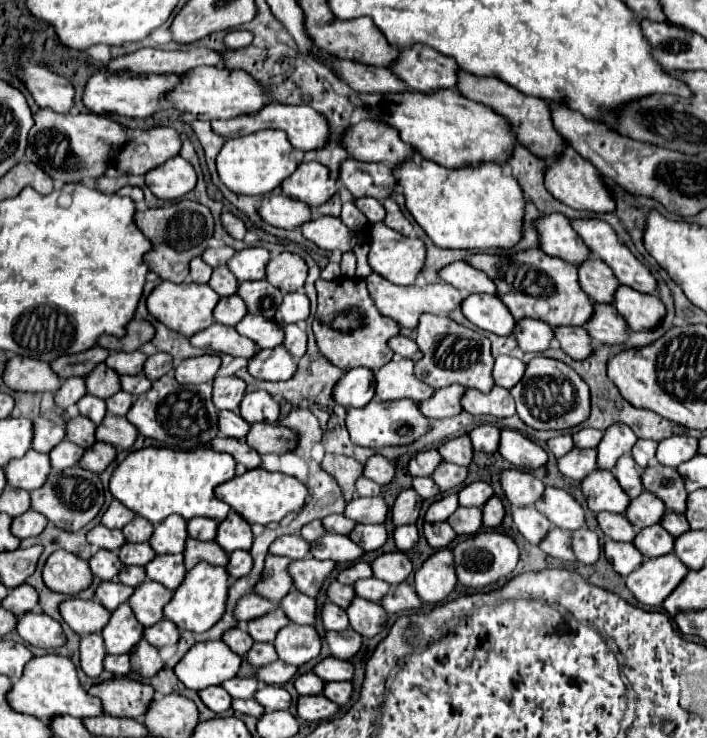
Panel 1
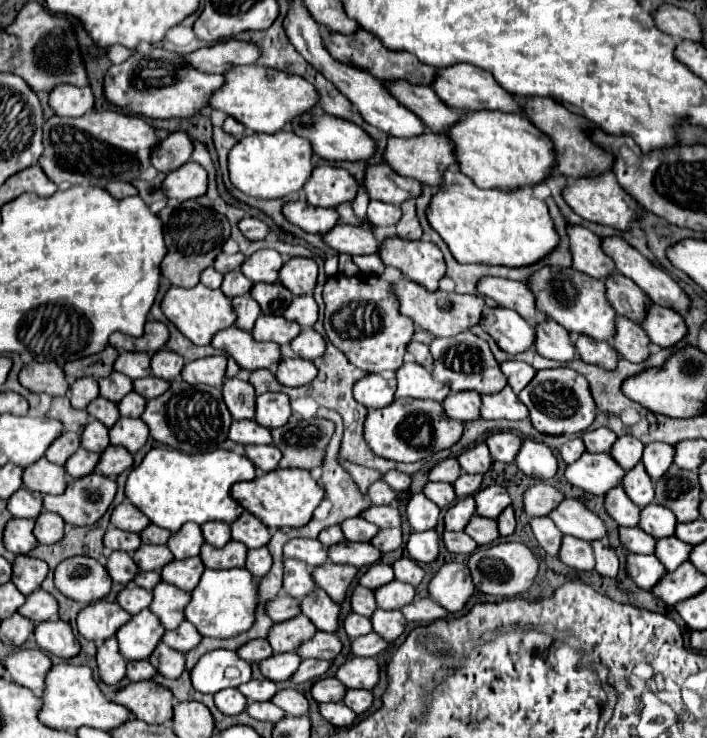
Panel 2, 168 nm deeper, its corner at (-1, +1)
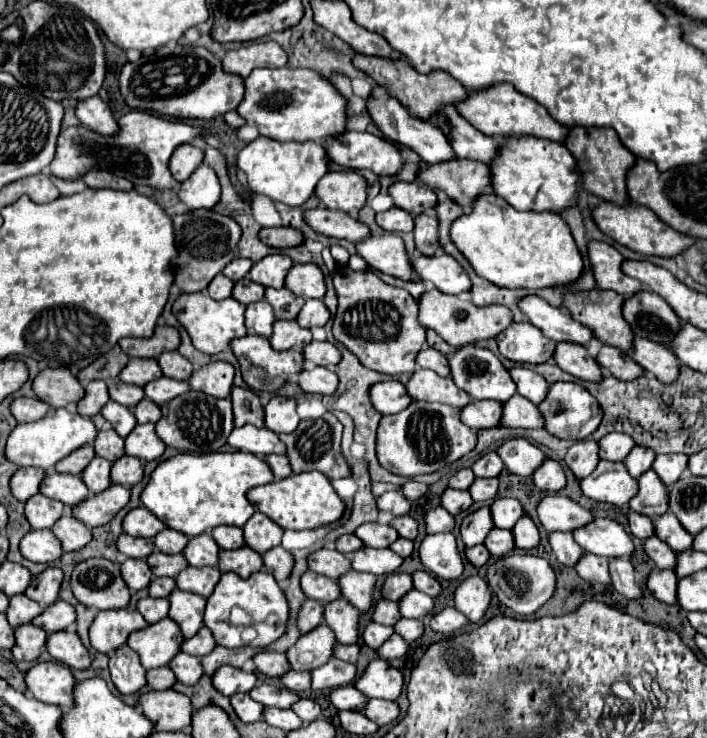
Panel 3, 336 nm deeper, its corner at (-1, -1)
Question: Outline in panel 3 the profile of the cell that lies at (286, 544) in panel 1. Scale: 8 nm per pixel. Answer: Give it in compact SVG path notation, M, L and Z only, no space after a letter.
M322 548L316 554L312 554L308 560L308 566L310 566L310 570L314 570L322 576L328 576L332 580L338 580L352 568L350 558L332 548Z

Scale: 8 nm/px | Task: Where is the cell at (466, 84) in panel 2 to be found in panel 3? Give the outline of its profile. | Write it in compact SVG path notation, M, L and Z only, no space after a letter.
M496 84L490 90L470 92L468 100L458 104L456 110L460 116L464 116L474 128L478 128L486 136L500 136L500 138L534 136L534 138L544 138L544 140L564 144L568 138L568 132L570 132L566 126L558 124L558 120L554 120L546 112L546 108L542 108L538 102L534 102L526 96L520 96L520 92L516 92L512 88L512 84Z

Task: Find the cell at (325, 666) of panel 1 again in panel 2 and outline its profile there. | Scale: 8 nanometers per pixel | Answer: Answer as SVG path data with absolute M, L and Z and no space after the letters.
M350 658L346 660L334 676L346 686L346 688L366 688L372 690L378 682L378 662L374 658Z

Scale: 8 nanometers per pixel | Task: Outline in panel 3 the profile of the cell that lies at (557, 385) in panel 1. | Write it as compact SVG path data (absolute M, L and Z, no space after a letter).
M556 382L550 386L550 392L546 400L538 406L544 420L546 420L546 430L562 440L584 440L590 436L602 422L602 408L586 388L574 382Z

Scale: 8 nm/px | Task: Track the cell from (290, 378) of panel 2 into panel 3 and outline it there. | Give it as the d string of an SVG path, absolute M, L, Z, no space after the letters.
M312 368L300 374L300 388L306 394L334 394L338 390L338 376L330 368Z

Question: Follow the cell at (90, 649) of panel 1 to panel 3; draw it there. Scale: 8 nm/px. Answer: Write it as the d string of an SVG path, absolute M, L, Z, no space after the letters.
M120 646L110 656L110 676L120 694L134 694L146 686L146 670L128 646Z

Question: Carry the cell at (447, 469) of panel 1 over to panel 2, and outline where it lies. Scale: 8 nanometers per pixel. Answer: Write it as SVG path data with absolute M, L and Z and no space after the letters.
M462 474L462 476L458 478L458 482L454 482L456 496L458 496L458 498L472 496L472 494L480 488L480 482L482 482L482 474Z

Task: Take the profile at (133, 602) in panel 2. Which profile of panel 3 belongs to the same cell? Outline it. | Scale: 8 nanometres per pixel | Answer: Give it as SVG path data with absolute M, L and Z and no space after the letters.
M148 596L148 598L142 598L138 602L138 610L150 624L154 624L154 622L158 622L158 620L168 616L170 602L168 602L168 598L150 598Z

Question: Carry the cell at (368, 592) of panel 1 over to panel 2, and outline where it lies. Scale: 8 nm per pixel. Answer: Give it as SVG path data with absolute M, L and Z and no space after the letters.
M392 580L392 582L388 582L384 586L378 586L374 590L376 604L382 610L400 610L404 604L412 602L414 596L416 596L414 586L398 582L398 580Z

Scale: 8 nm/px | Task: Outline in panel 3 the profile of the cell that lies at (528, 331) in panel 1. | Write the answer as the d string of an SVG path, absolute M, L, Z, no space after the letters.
M570 342L556 344L554 360L564 372L568 372L580 380L586 380L586 382L602 380L602 370L600 370L596 358L592 358L588 354L588 350L580 344L570 344Z

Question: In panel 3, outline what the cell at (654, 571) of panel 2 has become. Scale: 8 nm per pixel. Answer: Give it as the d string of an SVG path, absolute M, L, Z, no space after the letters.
M656 568L648 578L648 590L654 594L654 598L658 598L660 602L666 602L666 604L678 604L676 586L678 586L678 578L670 570Z

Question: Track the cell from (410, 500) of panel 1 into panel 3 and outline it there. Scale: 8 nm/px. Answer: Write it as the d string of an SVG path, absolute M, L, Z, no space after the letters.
M442 506L432 508L426 512L426 532L438 534L438 532L452 532L454 530L454 516L450 516Z

